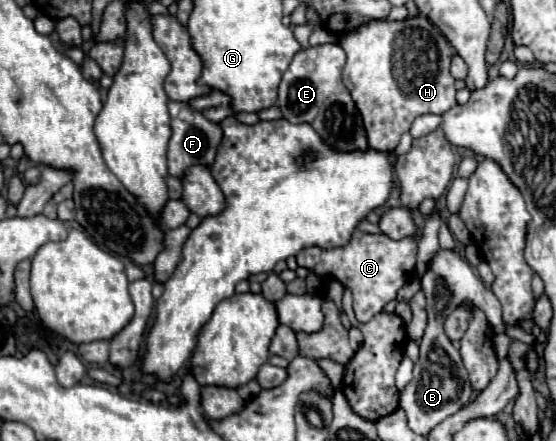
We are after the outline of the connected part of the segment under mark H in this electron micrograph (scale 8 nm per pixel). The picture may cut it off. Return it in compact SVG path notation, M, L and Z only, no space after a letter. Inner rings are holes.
M407 17L403 21L369 21L359 25L341 37L341 47L347 53L343 69L343 85L349 89L365 125L369 147L377 151L393 151L399 145L399 137L411 129L411 123L425 113L445 113L455 103L455 79L449 73L451 57L455 49L443 37L443 33L425 17Z

